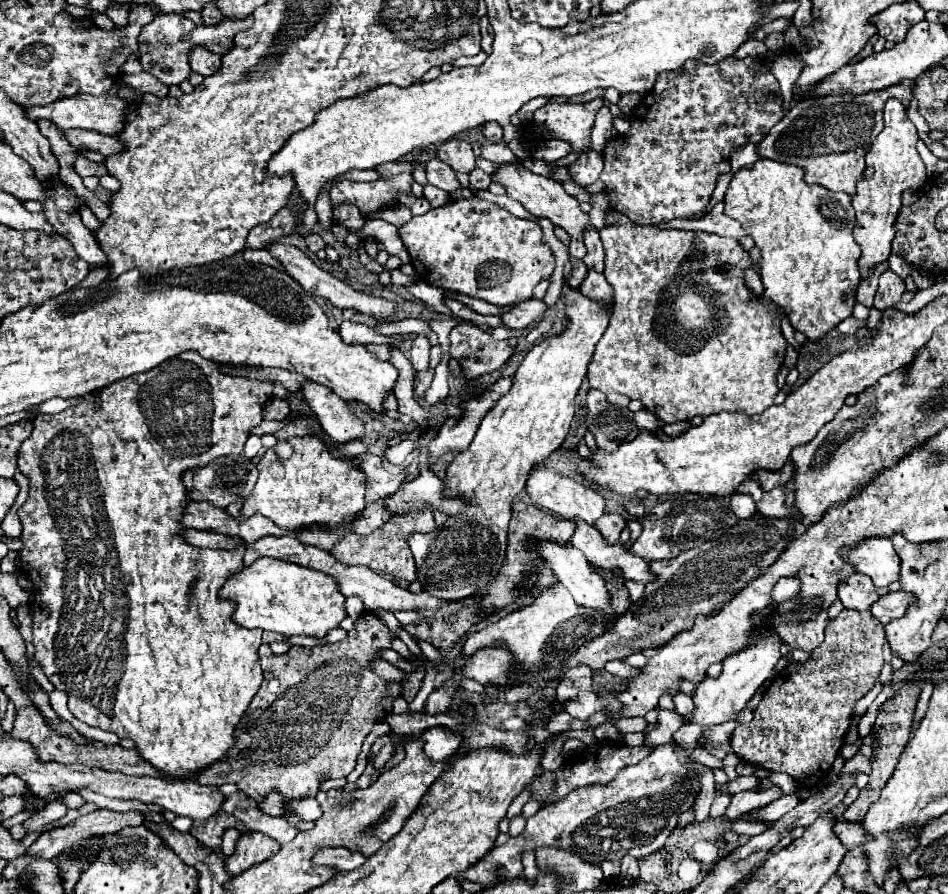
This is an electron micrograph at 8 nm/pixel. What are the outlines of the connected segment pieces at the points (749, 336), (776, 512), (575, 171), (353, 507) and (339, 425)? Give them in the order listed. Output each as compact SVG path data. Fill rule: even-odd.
M609 210L609 214L615 222L603 226L599 234L605 246L605 278L613 286L615 298L609 328L597 342L587 370L589 386L603 394L617 392L637 398L665 424L719 412L755 416L769 408L777 396L775 374L785 358L785 338L779 318L743 282L743 270L751 268L751 260L741 244L707 232L641 226L617 210Z
M775 488L771 492L765 492L763 500L757 504L759 512L763 516L771 516L771 518L787 518L789 516L789 510L783 508L783 490L781 488Z
M583 152L571 166L569 166L569 172L571 176L575 178L575 182L579 186L587 186L587 184L593 184L599 174L603 172L603 156L599 152Z
M293 436L285 442L278 441L261 456L257 470L259 478L249 502L243 502L241 518L249 518L259 510L277 526L297 530L305 524L337 526L351 522L365 508L367 474L355 464L355 458L333 456L329 446L317 436Z
M311 380L301 386L301 394L319 418L321 428L335 442L349 442L365 436L363 422L347 408L347 402L333 394L327 386Z

